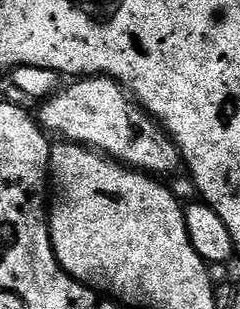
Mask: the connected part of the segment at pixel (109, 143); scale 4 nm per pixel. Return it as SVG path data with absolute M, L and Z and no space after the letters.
M81 76L70 82L73 83L69 87L66 85L40 103L39 122L50 135L58 134L58 139L90 147L108 157L116 158L118 162L132 169L148 172L153 176L169 176L182 169L181 152L173 139L156 118L152 118L130 97L121 83L104 76Z

